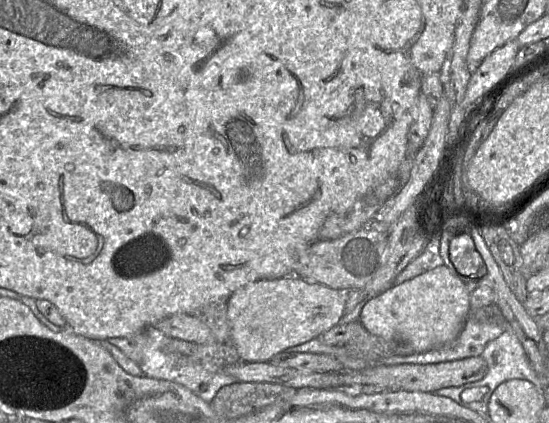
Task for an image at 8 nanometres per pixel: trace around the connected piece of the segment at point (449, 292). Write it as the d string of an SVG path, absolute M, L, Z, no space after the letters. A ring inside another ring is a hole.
M439 265L367 300L359 321L369 333L401 342L414 354L455 342L470 314L466 284L448 267Z

